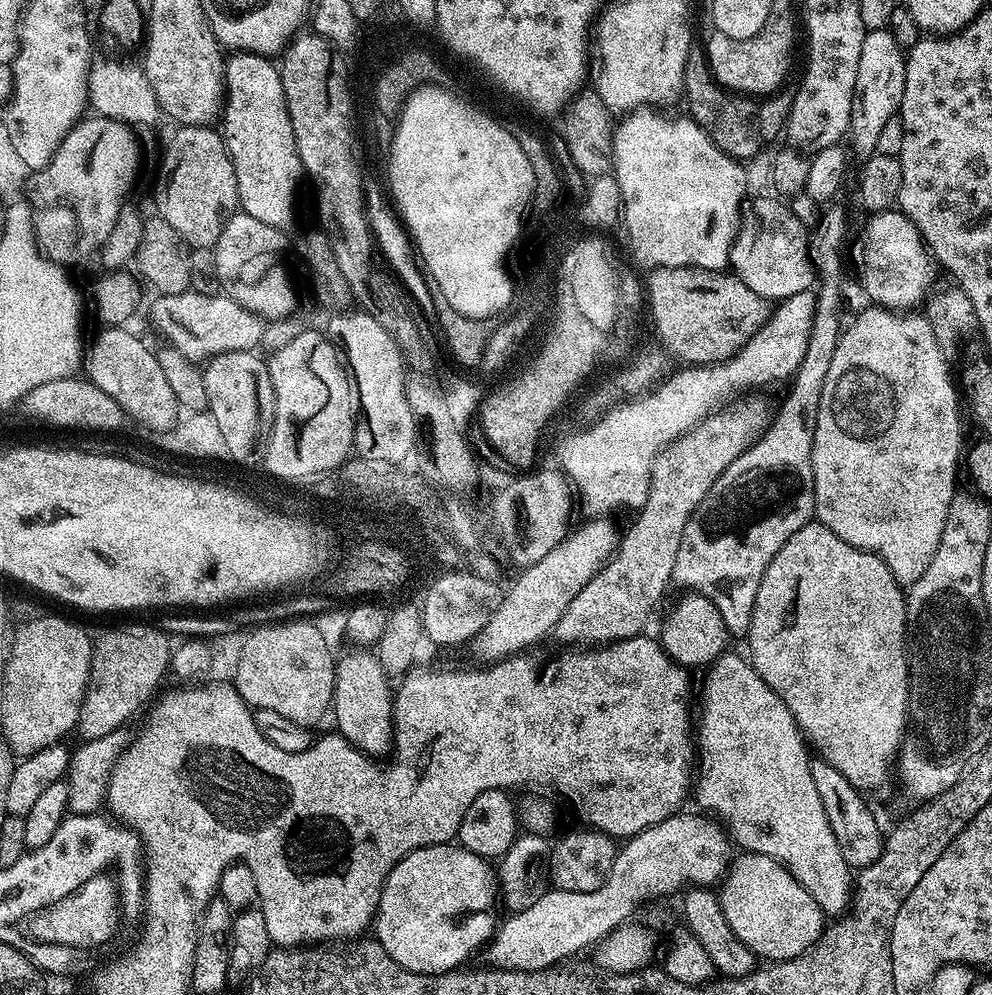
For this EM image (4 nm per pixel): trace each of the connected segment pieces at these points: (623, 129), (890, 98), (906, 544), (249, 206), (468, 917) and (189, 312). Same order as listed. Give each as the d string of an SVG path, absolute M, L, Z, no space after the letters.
M645 106L637 108L625 115L624 120L615 125L612 134L612 168L618 186L622 190L622 228L628 231L628 244L632 247L632 256L638 263L644 267L644 270L653 268L703 268L706 272L718 272L729 267L729 256L732 246L738 236L738 212L736 216L736 207L740 204L740 199L744 196L744 183L748 176L744 173L745 165L739 160L734 160L727 156L702 130L691 116L681 114L681 116L663 116L660 110L653 110Z
M873 28L865 31L864 41L862 42L862 54L858 56L858 78L854 82L854 98L852 99L852 123L850 125L850 141L852 140L855 150L861 155L862 158L867 158L876 152L878 146L878 137L880 132L886 126L886 122L890 122L892 116L897 115L900 110L900 103L902 102L902 94L906 86L906 52L901 48L900 44L894 38L894 34L888 28Z
M868 306L856 316L856 321L849 323L847 327L840 333L840 341L834 350L834 358L830 361L830 374L826 374L826 382L822 386L822 402L818 402L818 422L814 426L814 446L812 447L812 469L814 470L814 498L816 499L815 519L819 523L826 525L830 530L834 530L834 534L838 534L838 538L842 538L842 542L850 542L850 546L860 548L863 552L872 552L878 558L882 558L882 562L886 562L886 566L890 566L890 570L894 574L894 578L901 586L910 586L914 582L918 582L918 578L922 578L926 566L930 566L930 562L934 559L934 554L938 554L938 542L942 542L942 526L946 526L946 514L950 510L953 500L957 499L956 492L956 467L961 467L962 453L965 451L964 444L964 424L960 421L960 408L962 412L962 400L958 395L958 384L948 373L948 360L944 357L942 349L942 341L934 334L934 330L930 326L927 315L919 314L912 310L893 310L890 308L882 308L879 306Z
M237 52L227 57L222 135L238 178L240 208L250 218L284 230L296 212L296 187L305 171L294 142L294 126L282 90L280 69L272 63L269 57L253 52Z
M452 842L406 854L384 883L376 907L374 939L398 966L411 972L442 974L461 967L472 947L483 945L490 936L488 920L480 913L492 904L494 876L488 873L488 864L485 857Z
M189 290L182 294L157 295L152 304L152 318L168 335L171 347L182 350L186 358L207 361L222 352L251 352L264 336L265 321L229 296Z

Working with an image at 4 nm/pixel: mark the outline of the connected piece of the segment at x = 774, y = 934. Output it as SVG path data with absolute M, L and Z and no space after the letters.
M744 852L737 860L735 857L729 863L728 871L725 872L720 887L718 895L727 927L761 961L775 962L794 958L805 952L825 930L826 917L818 906L818 902L810 898L808 891L797 882L794 874L790 874L790 870L774 862L774 858L766 858L766 854Z

